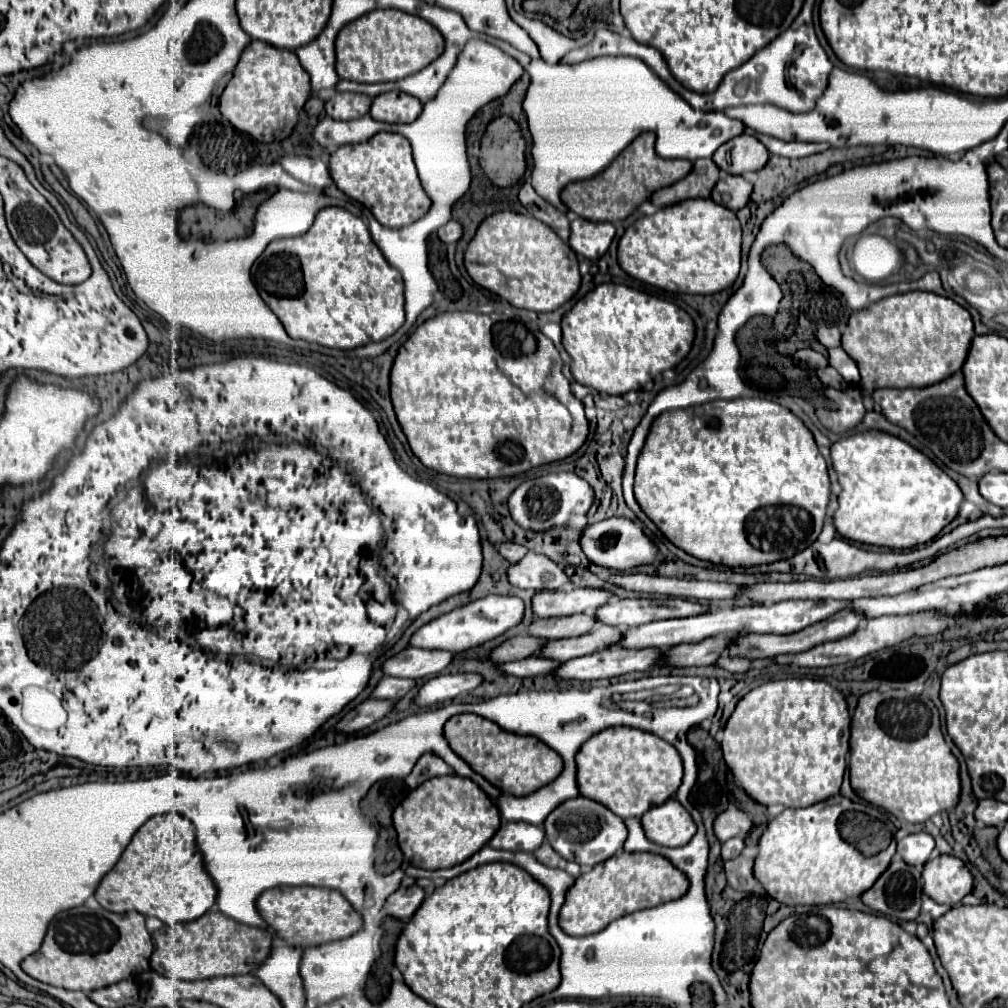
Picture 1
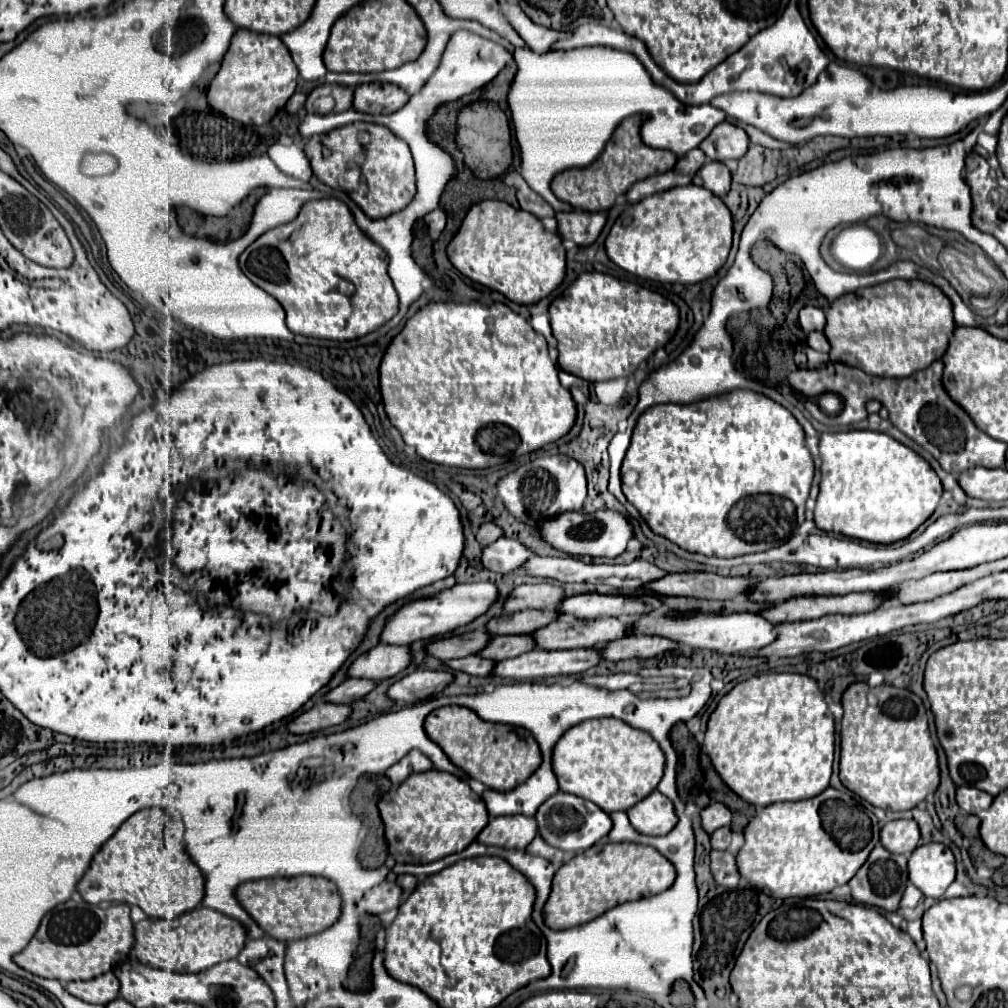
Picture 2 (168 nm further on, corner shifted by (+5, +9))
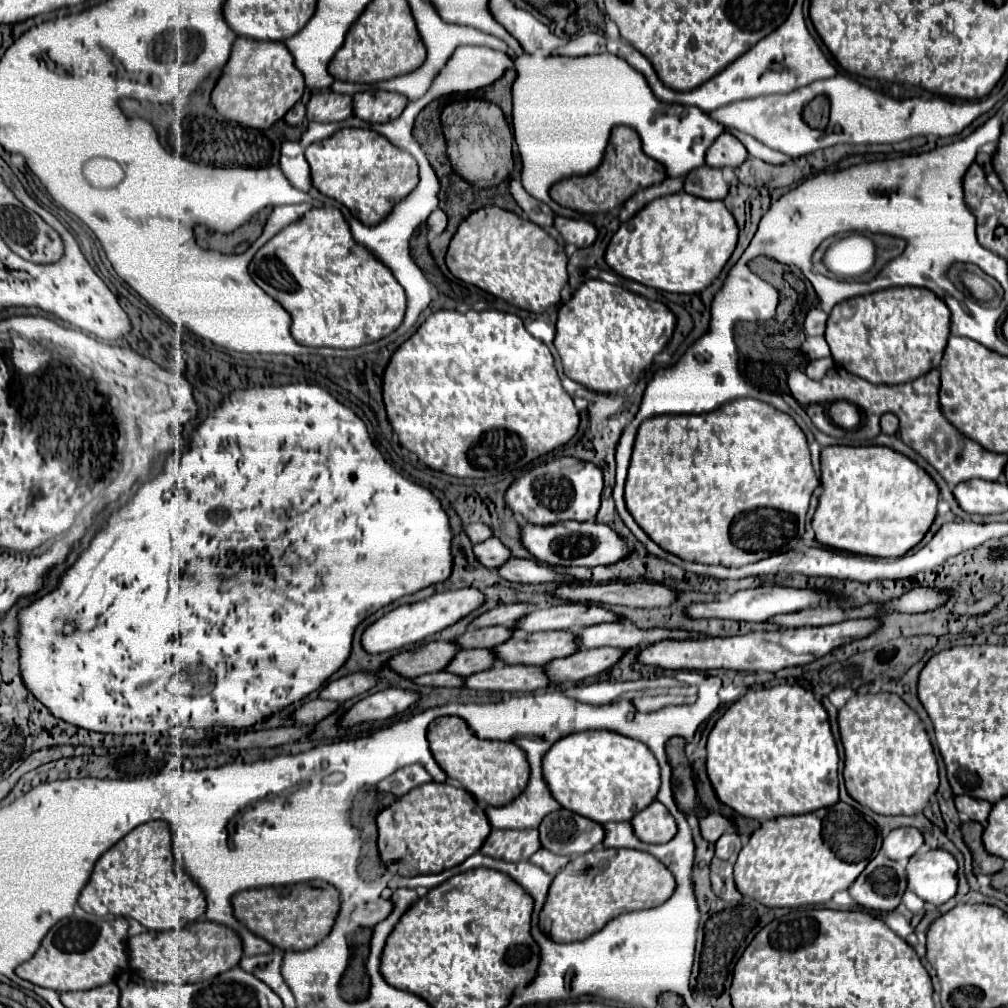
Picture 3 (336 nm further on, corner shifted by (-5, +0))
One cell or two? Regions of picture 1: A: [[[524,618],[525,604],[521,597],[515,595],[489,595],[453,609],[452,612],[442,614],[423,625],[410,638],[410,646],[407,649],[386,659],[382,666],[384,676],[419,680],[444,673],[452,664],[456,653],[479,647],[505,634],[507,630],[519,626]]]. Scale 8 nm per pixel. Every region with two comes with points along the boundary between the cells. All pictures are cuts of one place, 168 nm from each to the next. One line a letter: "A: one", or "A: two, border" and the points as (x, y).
A: two, border (409, 646), (427, 649), (440, 648), (455, 653)

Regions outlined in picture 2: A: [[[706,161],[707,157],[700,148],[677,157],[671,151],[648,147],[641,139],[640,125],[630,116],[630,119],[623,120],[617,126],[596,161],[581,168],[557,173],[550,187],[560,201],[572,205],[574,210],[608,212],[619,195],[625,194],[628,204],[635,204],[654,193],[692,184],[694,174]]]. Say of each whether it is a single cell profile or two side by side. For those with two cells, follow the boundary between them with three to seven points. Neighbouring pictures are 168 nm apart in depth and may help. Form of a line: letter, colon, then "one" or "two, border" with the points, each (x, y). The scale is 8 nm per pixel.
A: two, border (677, 157), (674, 164), (667, 171), (641, 178), (624, 193)

